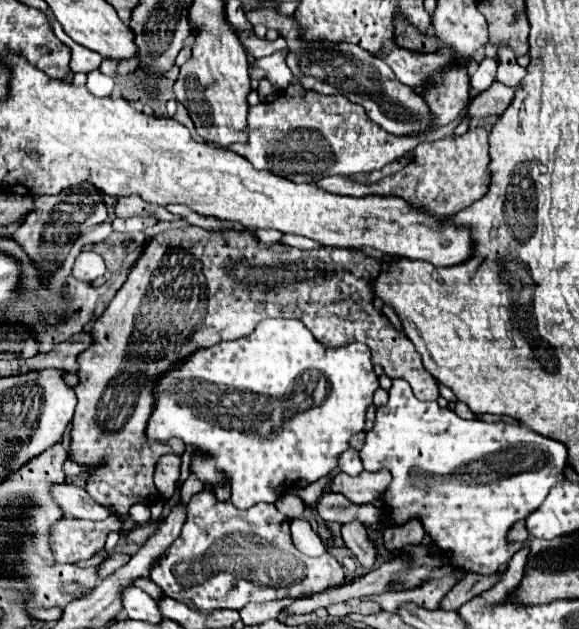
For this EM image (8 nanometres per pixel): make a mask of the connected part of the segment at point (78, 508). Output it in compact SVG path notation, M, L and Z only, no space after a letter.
M58 484L52 488L52 496L60 504L60 508L70 518L86 518L86 520L106 520L110 516L110 510L94 502L86 490L74 486L74 484Z

